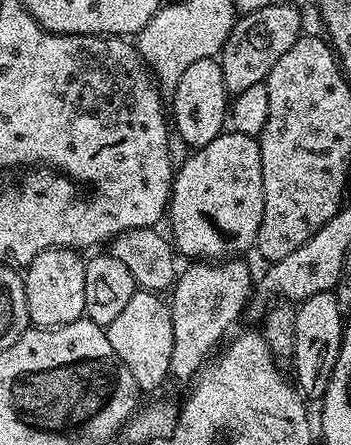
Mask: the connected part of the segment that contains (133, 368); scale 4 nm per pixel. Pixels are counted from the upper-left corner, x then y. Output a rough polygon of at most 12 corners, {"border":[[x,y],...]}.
{"border":[[136,290],[106,327],[140,392],[171,375],[171,308]]}

